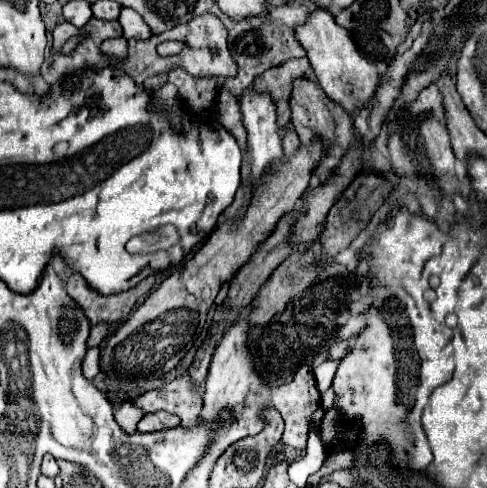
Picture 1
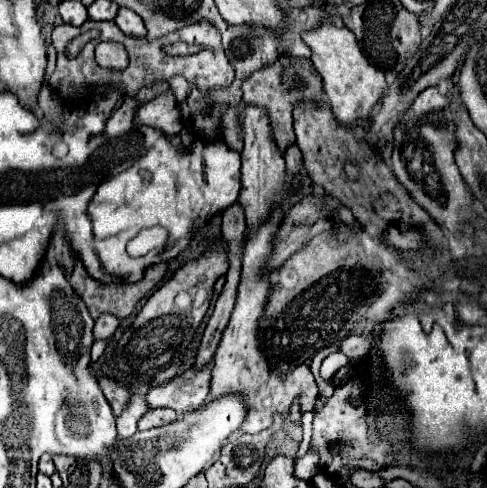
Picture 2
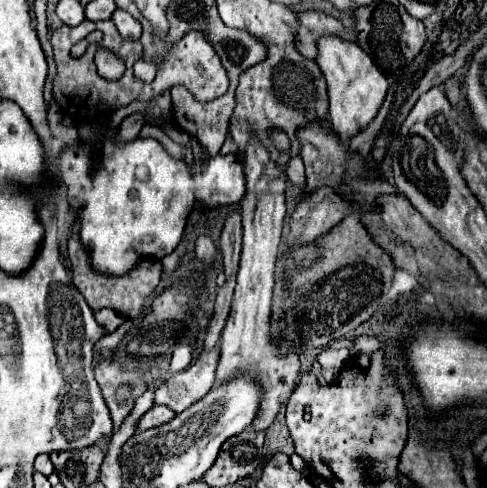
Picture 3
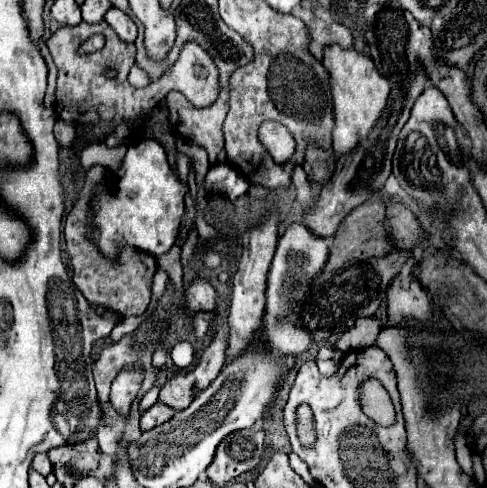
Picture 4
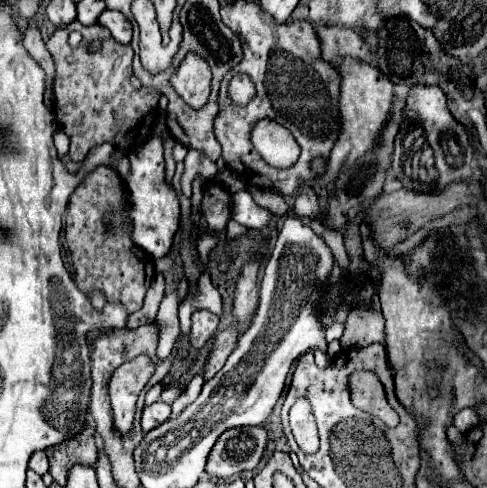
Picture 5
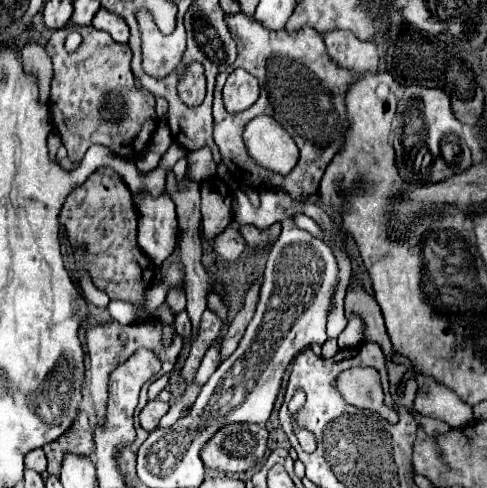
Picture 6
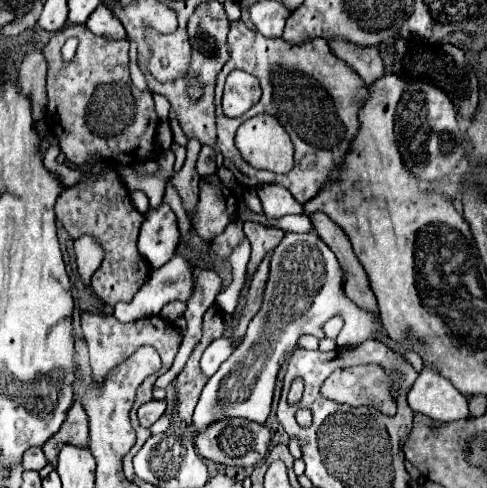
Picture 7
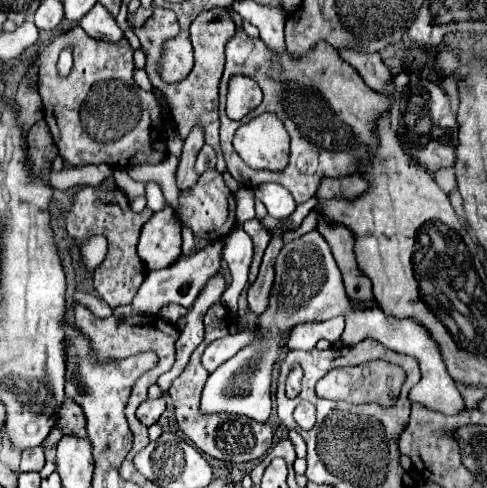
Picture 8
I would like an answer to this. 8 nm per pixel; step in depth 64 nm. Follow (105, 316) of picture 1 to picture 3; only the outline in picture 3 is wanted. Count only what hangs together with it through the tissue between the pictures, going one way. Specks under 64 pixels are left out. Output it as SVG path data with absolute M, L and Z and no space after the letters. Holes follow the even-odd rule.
M76 216L76 220L70 224L68 258L72 262L72 282L84 294L84 298L86 298L86 302L88 302L88 306L92 310L112 308L114 312L118 312L124 318L140 318L142 312L144 312L146 300L154 294L154 290L156 290L156 286L160 282L162 264L160 264L160 260L154 260L154 258L142 258L130 272L126 272L122 276L96 272L92 268L92 264L90 264L90 256L88 256L86 248L80 242L80 216Z

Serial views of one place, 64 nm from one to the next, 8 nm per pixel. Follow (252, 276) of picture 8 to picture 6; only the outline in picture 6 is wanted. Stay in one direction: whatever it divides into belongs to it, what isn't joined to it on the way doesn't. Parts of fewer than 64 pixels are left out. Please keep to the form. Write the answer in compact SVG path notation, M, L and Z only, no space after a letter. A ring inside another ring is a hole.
M246 224L246 226L240 228L240 234L244 236L244 240L248 242L250 248L254 248L254 250L264 250L264 248L268 248L270 244L276 242L276 238L280 236L280 230L282 230L280 224L272 224L272 226L266 228L266 230L260 230L260 228L256 228L256 226Z

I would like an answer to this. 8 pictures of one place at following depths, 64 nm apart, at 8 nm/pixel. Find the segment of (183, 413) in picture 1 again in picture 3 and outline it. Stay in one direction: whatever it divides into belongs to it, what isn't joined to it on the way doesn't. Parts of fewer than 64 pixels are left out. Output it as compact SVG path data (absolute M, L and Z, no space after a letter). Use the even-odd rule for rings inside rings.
M220 342L214 348L204 350L192 366L170 376L156 390L154 404L164 404L172 408L176 414L184 412L214 386L218 360L220 360Z

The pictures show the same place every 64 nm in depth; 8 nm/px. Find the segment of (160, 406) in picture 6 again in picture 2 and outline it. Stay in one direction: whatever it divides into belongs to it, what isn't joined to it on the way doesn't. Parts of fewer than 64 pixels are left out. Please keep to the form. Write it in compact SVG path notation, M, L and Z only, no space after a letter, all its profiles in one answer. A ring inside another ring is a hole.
M152 408L148 410L140 422L138 422L138 430L150 430L150 428L158 428L158 426L164 426L164 424L170 424L178 418L176 412L168 410L168 408Z

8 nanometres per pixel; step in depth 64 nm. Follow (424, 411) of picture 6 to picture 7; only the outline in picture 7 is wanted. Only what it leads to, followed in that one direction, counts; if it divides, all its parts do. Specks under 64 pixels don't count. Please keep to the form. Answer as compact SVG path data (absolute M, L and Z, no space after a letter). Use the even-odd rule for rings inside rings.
M424 366L412 390L408 392L408 404L414 412L422 412L440 422L462 420L468 416L468 402L448 378L444 378L434 366Z

